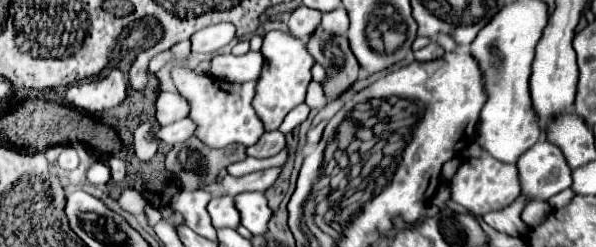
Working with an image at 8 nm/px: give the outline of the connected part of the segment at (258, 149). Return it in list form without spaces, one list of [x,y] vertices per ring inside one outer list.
[[[272,131],[272,133],[264,133],[262,139],[248,147],[248,155],[252,157],[272,157],[276,153],[280,153],[286,147],[286,137],[280,131]]]

